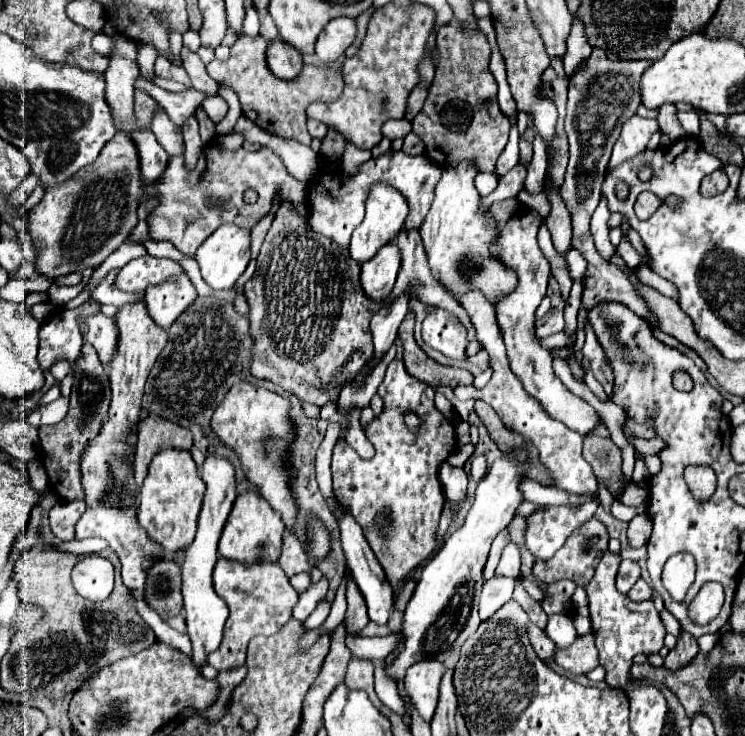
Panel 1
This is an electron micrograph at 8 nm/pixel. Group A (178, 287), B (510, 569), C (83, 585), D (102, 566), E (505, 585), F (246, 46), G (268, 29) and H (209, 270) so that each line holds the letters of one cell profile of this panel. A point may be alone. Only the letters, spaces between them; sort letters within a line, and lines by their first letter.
A
B
C D
E
F
G
H

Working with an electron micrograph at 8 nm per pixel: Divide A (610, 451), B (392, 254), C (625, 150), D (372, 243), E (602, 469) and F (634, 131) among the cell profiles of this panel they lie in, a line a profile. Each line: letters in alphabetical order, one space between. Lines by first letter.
A E
B
C F
D

